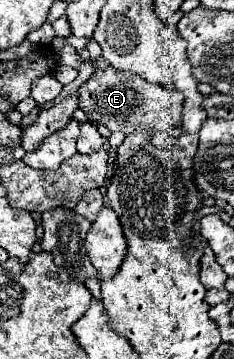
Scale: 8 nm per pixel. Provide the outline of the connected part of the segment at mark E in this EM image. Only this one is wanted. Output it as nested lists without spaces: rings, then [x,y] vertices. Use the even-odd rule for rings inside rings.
[[[113,66],[109,68],[97,68],[91,78],[81,84],[79,88],[79,108],[87,114],[89,122],[97,122],[107,126],[109,130],[119,130],[119,132],[137,132],[137,130],[169,130],[175,124],[163,124],[161,118],[161,110],[169,106],[169,94],[171,90],[161,88],[159,84],[149,84],[145,80],[141,80],[139,76],[131,74],[131,72],[121,72]]]

